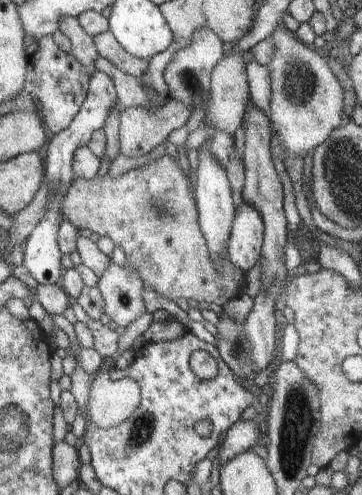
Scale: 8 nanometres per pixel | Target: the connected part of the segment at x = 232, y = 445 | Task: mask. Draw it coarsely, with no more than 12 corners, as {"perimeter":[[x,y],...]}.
{"perimeter":[[237,420],[219,447],[219,464],[260,440],[254,420]]}

